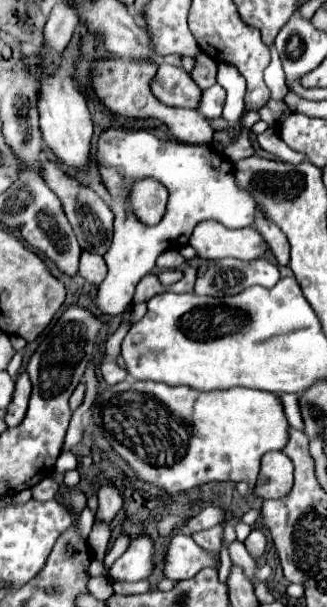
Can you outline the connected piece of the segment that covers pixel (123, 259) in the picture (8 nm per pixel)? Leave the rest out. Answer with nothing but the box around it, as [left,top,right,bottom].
[96,129,254,315]

